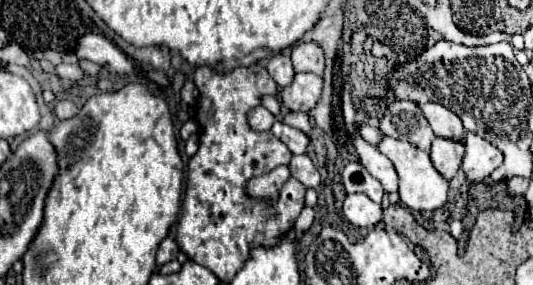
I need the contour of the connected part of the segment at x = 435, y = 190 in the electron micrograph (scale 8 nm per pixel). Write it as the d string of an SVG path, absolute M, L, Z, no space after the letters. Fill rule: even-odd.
M384 136L378 150L388 156L400 176L400 200L414 212L434 212L448 200L448 180L434 168L430 156L420 148L408 144L408 140L394 140Z

